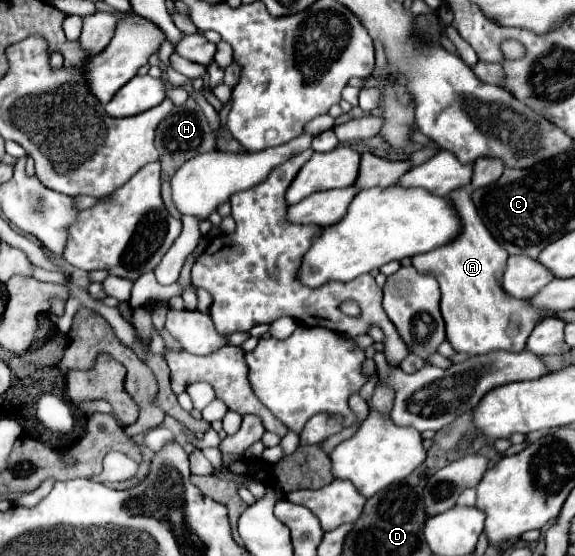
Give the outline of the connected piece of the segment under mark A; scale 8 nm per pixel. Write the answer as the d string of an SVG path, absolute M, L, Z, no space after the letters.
M467 187L449 193L449 203L461 219L461 233L433 251L413 257L413 267L419 273L431 273L441 287L441 313L447 325L447 341L459 353L481 355L493 349L521 351L531 335L537 319L545 315L533 309L525 299L515 299L501 287L507 251L491 237L471 201Z

